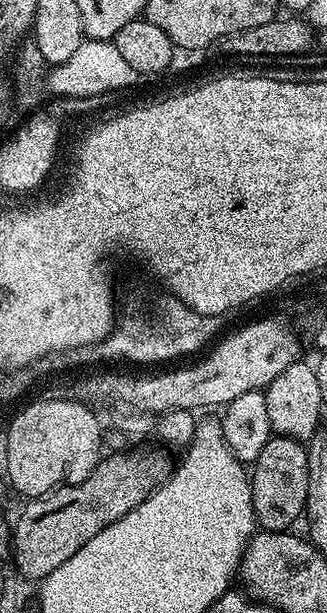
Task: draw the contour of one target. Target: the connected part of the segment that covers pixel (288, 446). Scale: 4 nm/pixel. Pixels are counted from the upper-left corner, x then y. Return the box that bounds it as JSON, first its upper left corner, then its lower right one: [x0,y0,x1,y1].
[249,435,309,532]

